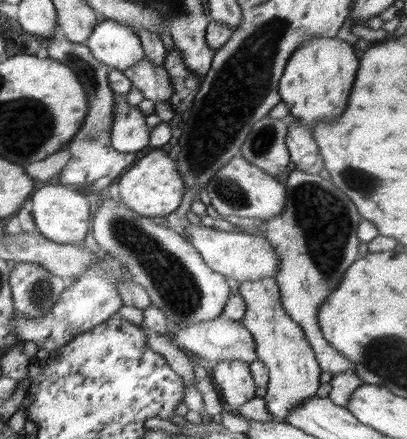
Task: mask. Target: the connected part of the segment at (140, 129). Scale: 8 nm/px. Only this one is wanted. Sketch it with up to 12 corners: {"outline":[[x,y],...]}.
{"outline":[[116,95],[111,146],[143,150],[152,127],[126,95]]}

